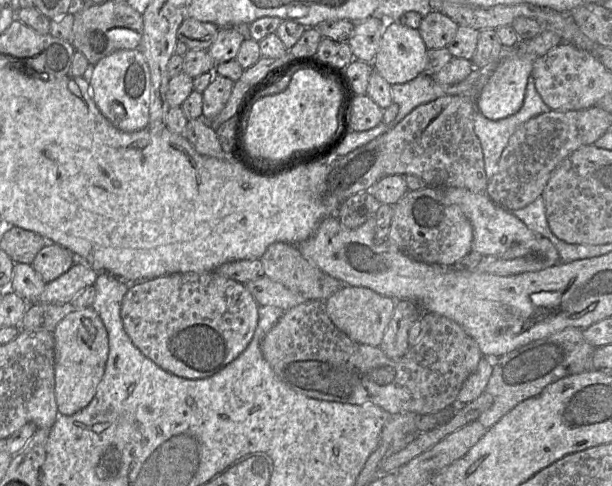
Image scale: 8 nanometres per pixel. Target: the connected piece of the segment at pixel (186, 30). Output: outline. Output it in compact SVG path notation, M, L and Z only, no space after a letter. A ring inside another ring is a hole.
M187 17L177 30L177 40L192 50L208 50L214 43L219 27L210 22L202 22Z

